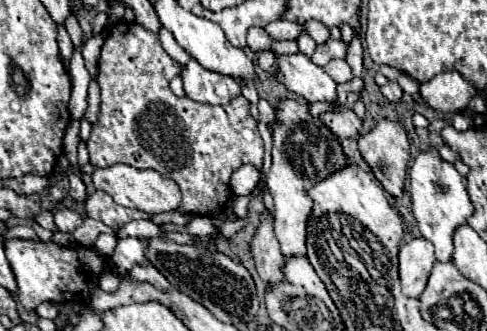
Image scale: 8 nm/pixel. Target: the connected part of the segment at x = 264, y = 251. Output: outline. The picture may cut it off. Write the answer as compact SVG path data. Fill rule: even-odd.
M269 213L261 215L261 227L257 229L257 235L251 243L251 253L255 259L257 273L267 285L275 285L283 281L285 259L281 255L277 237L273 233L273 219Z

